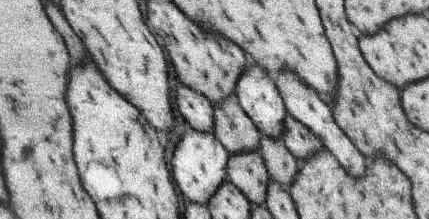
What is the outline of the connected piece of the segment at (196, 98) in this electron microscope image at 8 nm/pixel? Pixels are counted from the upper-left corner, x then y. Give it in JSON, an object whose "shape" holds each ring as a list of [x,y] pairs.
{"shape":[[[179,80],[178,93],[176,94],[176,104],[182,116],[188,121],[191,128],[201,132],[213,132],[215,130],[215,119],[212,113],[211,102],[199,92],[188,88]]]}

